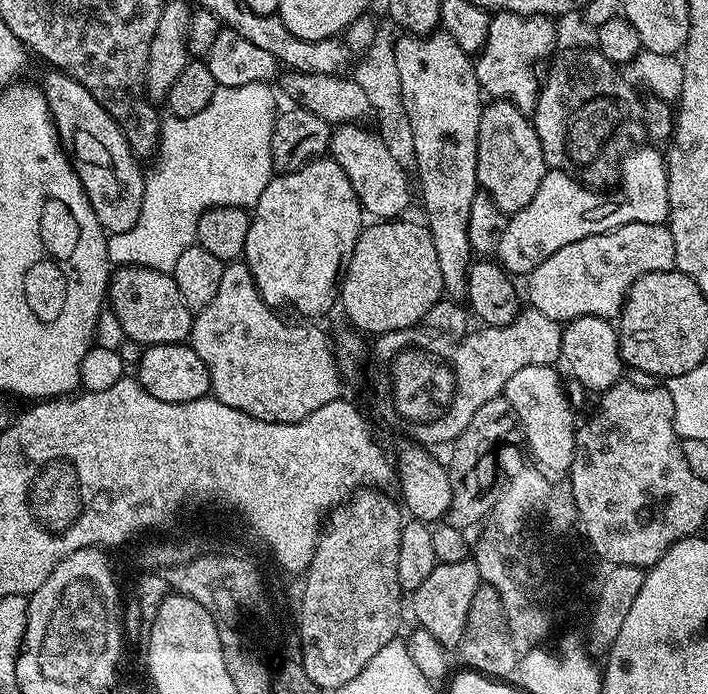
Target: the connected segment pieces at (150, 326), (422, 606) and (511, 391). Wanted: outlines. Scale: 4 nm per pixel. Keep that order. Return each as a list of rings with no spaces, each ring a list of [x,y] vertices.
[[[117,267],[111,273],[106,300],[117,315],[125,337],[139,346],[183,344],[191,337],[193,309],[186,306],[176,279],[167,272],[153,268]]]
[[[475,559],[437,564],[434,570],[430,570],[426,582],[422,582],[422,586],[418,586],[416,591],[411,593],[415,623],[430,630],[430,634],[434,634],[434,638],[438,638],[438,642],[446,650],[459,649],[466,630],[466,614],[470,614],[470,602],[480,589],[481,583]]]
[[[551,364],[522,366],[522,370],[506,382],[502,393],[514,410],[519,431],[524,431],[528,439],[527,451],[531,459],[548,474],[567,473],[571,469],[578,427],[578,419],[572,413],[572,404],[564,393],[564,384],[556,370]]]

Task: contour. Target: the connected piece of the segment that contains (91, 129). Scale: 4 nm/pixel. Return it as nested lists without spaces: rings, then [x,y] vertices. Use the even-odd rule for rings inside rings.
[[[48,70],[42,83],[42,91],[52,121],[56,123],[56,133],[60,135],[60,143],[65,152],[71,156],[72,167],[82,182],[82,190],[104,228],[105,233],[125,232],[138,222],[138,214],[142,214],[142,198],[144,197],[145,169],[140,169],[141,161],[132,152],[128,140],[122,130],[106,114],[106,110],[74,78],[65,72]]]

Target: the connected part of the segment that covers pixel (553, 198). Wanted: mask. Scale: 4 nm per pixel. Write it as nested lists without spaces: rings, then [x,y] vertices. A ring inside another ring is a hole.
[[[640,146],[628,153],[620,165],[618,187],[609,194],[588,188],[567,172],[549,170],[544,173],[538,194],[530,198],[522,210],[511,213],[502,234],[498,263],[509,274],[533,272],[550,254],[578,242],[634,222],[664,224],[668,219],[668,165],[665,153],[656,148]]]

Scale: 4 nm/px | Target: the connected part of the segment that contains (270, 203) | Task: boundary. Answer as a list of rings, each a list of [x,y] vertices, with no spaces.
[[[317,158],[292,172],[273,175],[250,215],[242,260],[258,286],[258,294],[262,294],[273,310],[293,308],[300,318],[326,315],[332,304],[334,308],[337,303],[344,266],[354,254],[360,229],[366,224],[365,213],[354,194],[354,186],[350,186],[350,178],[346,178],[346,170],[336,160]]]

